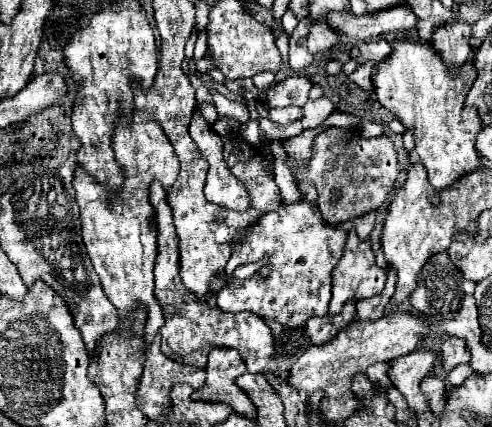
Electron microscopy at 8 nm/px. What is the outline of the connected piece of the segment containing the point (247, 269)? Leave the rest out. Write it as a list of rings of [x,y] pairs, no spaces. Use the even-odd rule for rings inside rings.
[[[261,258],[259,262],[255,262],[255,264],[243,264],[243,266],[239,266],[235,272],[233,272],[233,280],[243,280],[243,278],[249,278],[249,276],[253,276],[261,266],[265,266],[265,258]]]

